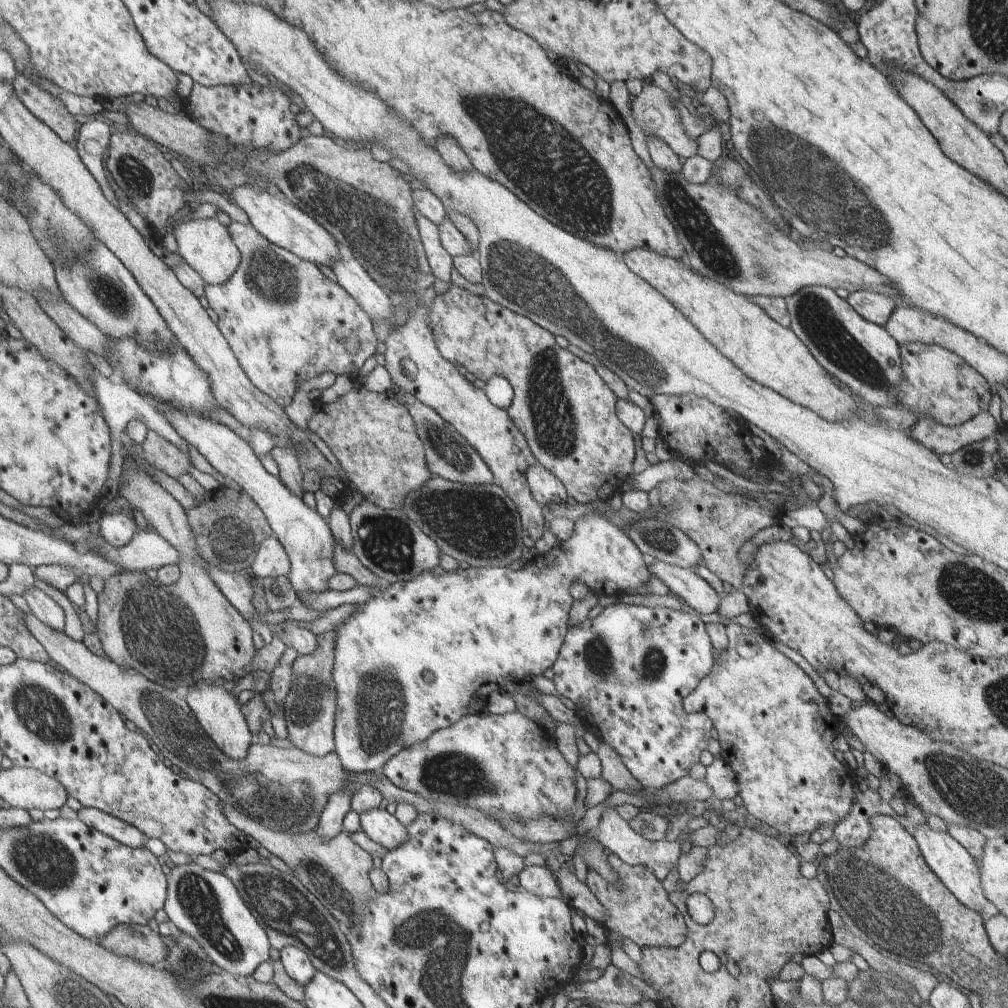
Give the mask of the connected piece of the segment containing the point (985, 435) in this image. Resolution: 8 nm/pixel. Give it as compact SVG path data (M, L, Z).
M985 411L959 426L940 425L932 418L920 419L907 431L916 442L942 458L968 444L992 438L999 429L996 420Z

